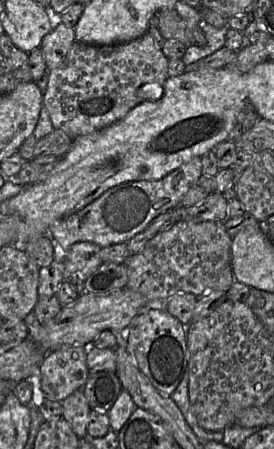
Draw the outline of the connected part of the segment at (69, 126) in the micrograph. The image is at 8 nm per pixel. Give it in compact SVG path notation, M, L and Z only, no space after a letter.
M148 32L127 43L97 46L81 42L73 43L62 64L48 71L48 86L42 104L48 110L54 129L60 129L75 139L91 134L122 119L137 104L146 100L145 94L162 85L168 76L168 60L154 38Z

